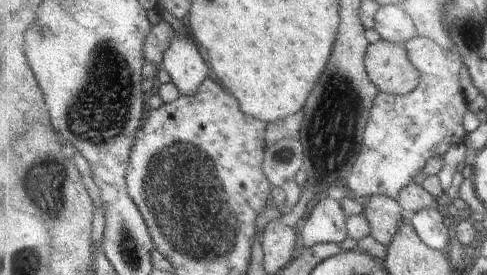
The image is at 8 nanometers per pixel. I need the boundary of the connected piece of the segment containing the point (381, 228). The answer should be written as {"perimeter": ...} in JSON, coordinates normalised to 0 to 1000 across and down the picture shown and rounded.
{"perimeter":[[[772,709],[752,745],[749,771],[760,800],[768,858],[793,898],[811,884],[840,782],[815,724],[795,709]]]}

